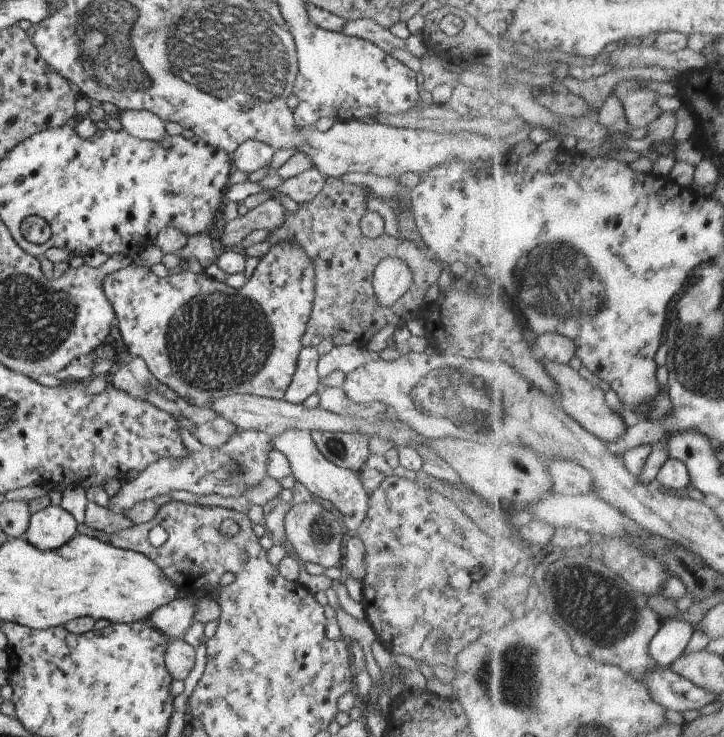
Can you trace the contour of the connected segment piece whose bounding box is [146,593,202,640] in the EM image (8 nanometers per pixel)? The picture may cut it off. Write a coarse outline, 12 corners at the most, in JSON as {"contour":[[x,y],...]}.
{"contour":[[202,594],[183,595],[147,618],[155,631],[182,639]]}

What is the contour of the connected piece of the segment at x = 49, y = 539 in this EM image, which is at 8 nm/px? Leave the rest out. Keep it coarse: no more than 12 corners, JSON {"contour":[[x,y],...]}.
{"contour":[[48,505],[31,514],[24,536],[54,550],[77,534],[69,512]]}

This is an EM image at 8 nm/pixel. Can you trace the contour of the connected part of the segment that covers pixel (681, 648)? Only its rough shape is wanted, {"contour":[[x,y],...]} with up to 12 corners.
{"contour":[[664,620],[651,656],[672,667],[695,634],[684,620]]}

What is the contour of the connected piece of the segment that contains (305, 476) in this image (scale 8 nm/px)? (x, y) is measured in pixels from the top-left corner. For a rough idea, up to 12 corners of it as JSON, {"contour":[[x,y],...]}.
{"contour":[[309,431],[272,438],[290,475],[359,527],[368,494],[357,472],[319,455]]}

